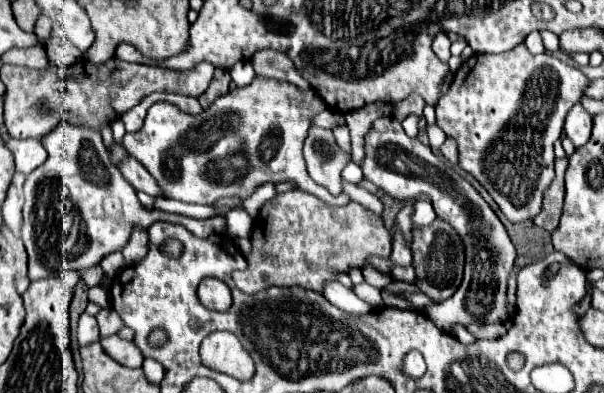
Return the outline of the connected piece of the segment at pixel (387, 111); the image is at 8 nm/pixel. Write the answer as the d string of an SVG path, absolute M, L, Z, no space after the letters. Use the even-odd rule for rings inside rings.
M374 102L370 106L362 106L354 112L346 114L346 124L350 128L352 162L354 164L362 164L365 156L364 152L364 136L370 130L370 124L380 118L380 116L390 116L392 114L392 106L390 104L380 104Z

